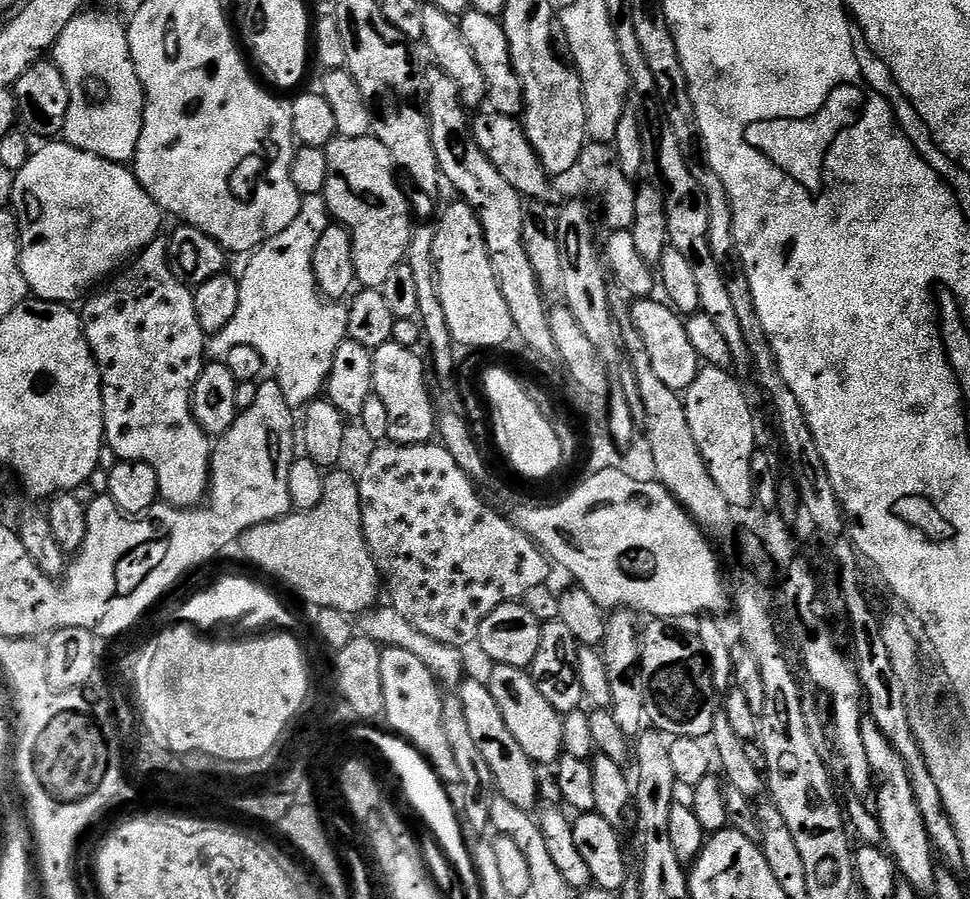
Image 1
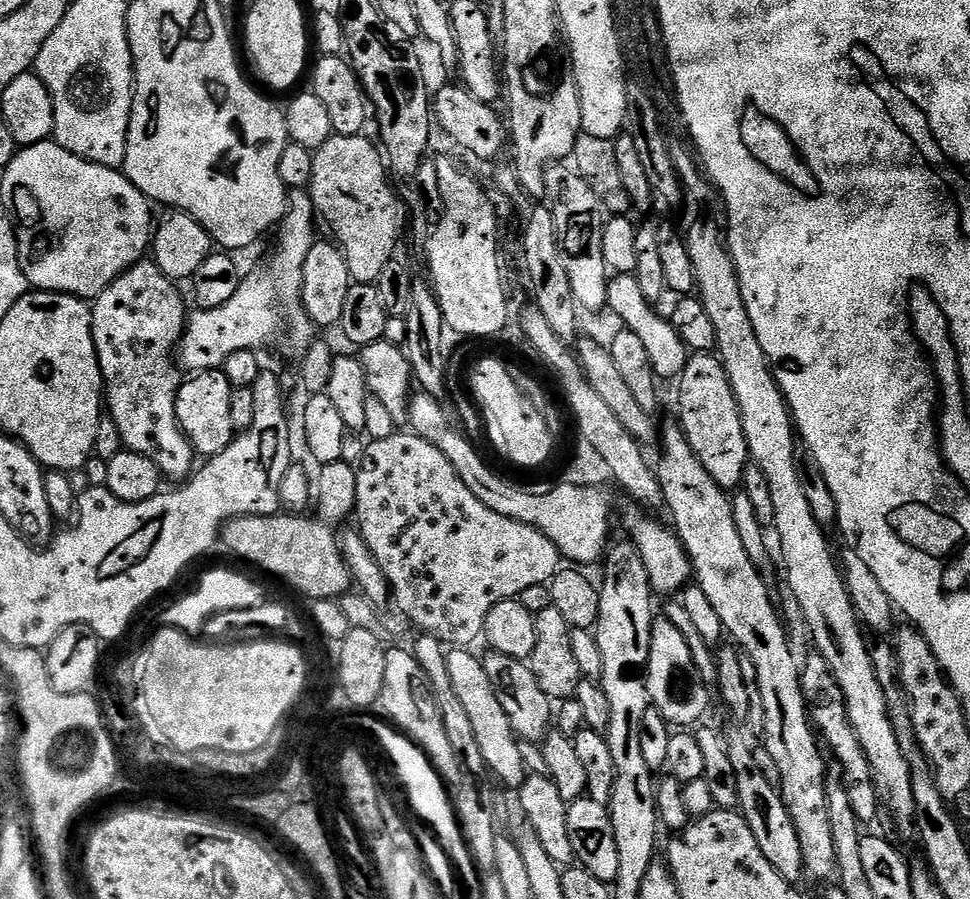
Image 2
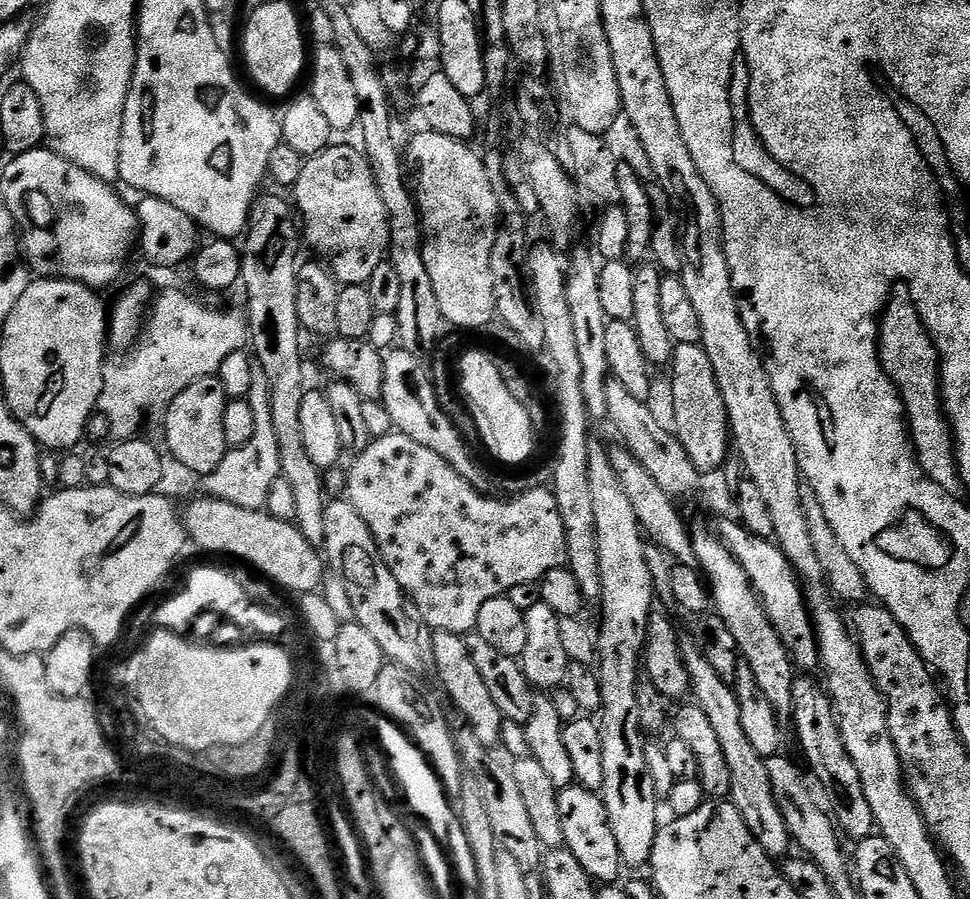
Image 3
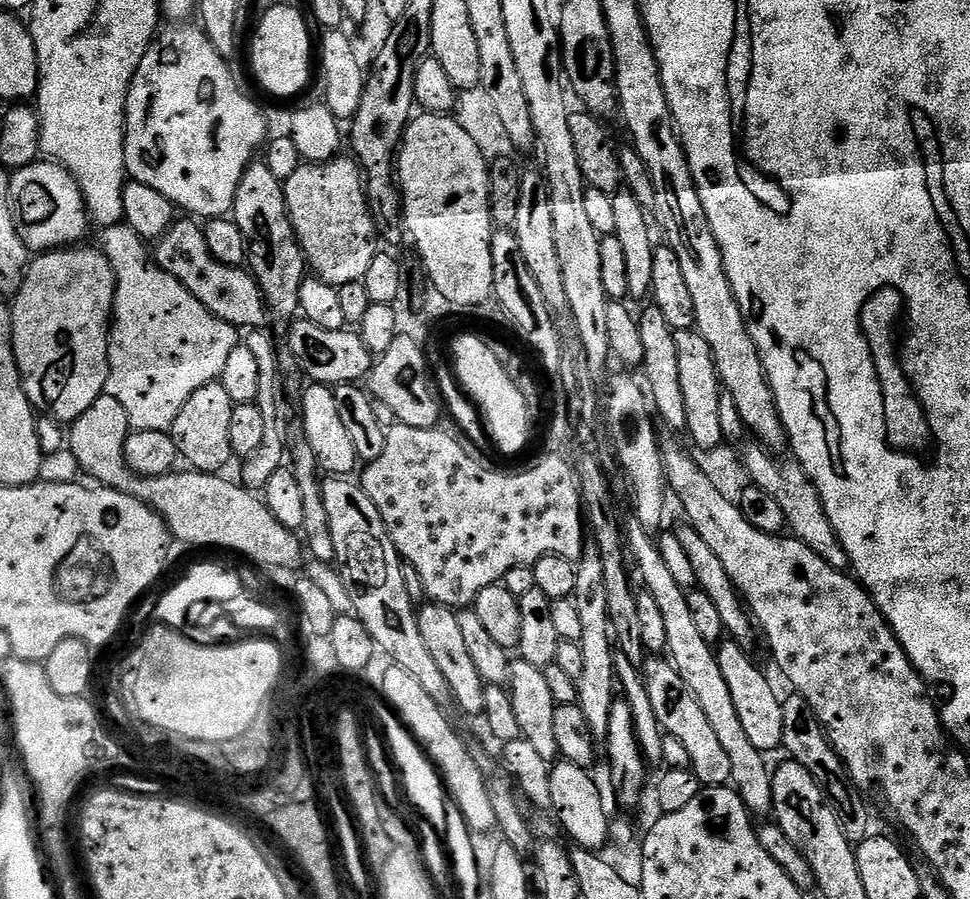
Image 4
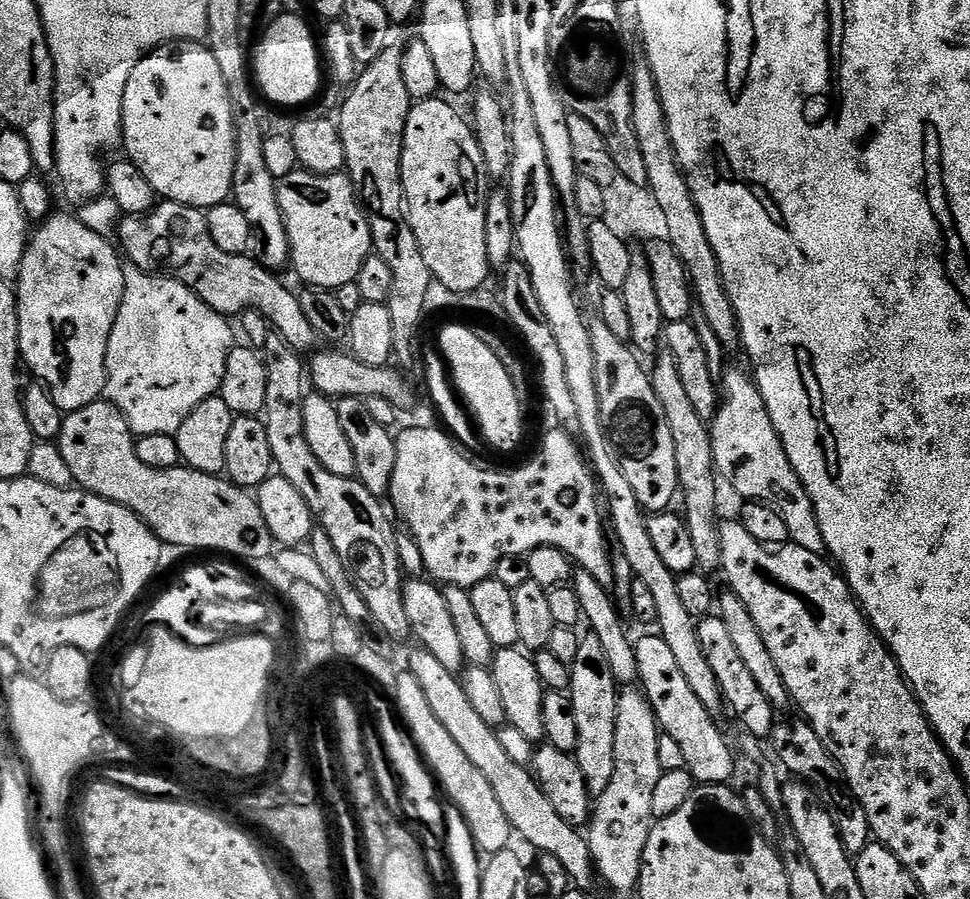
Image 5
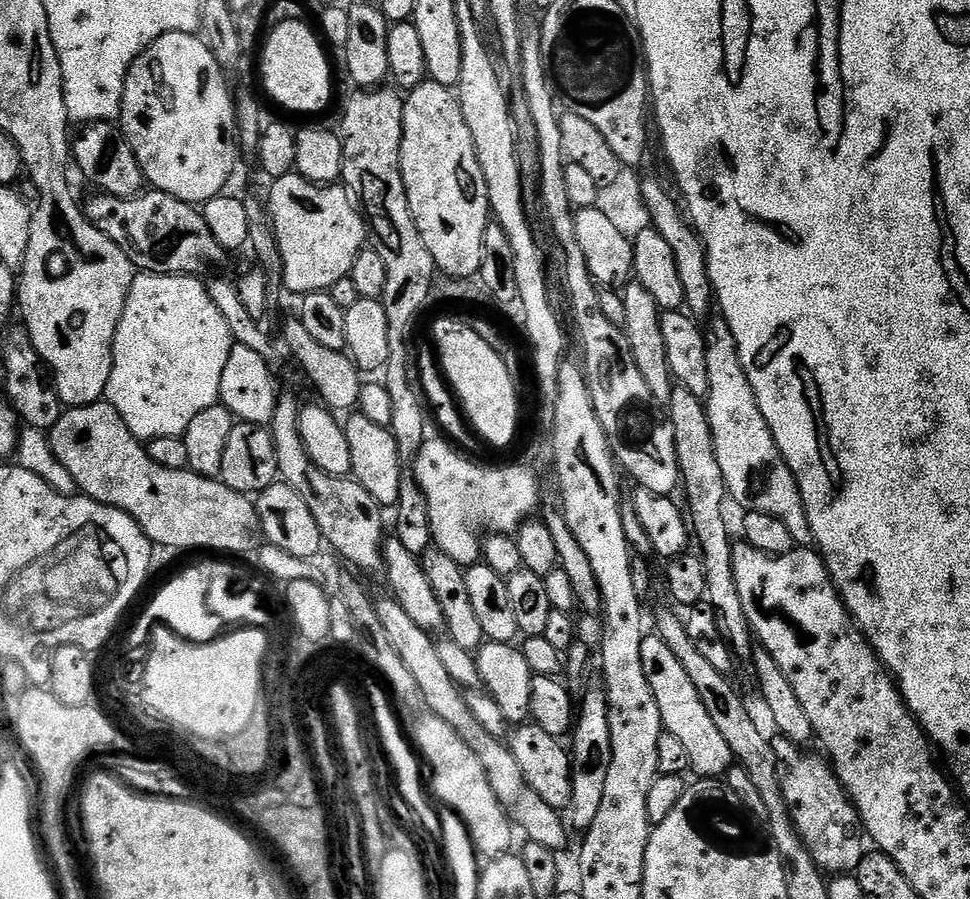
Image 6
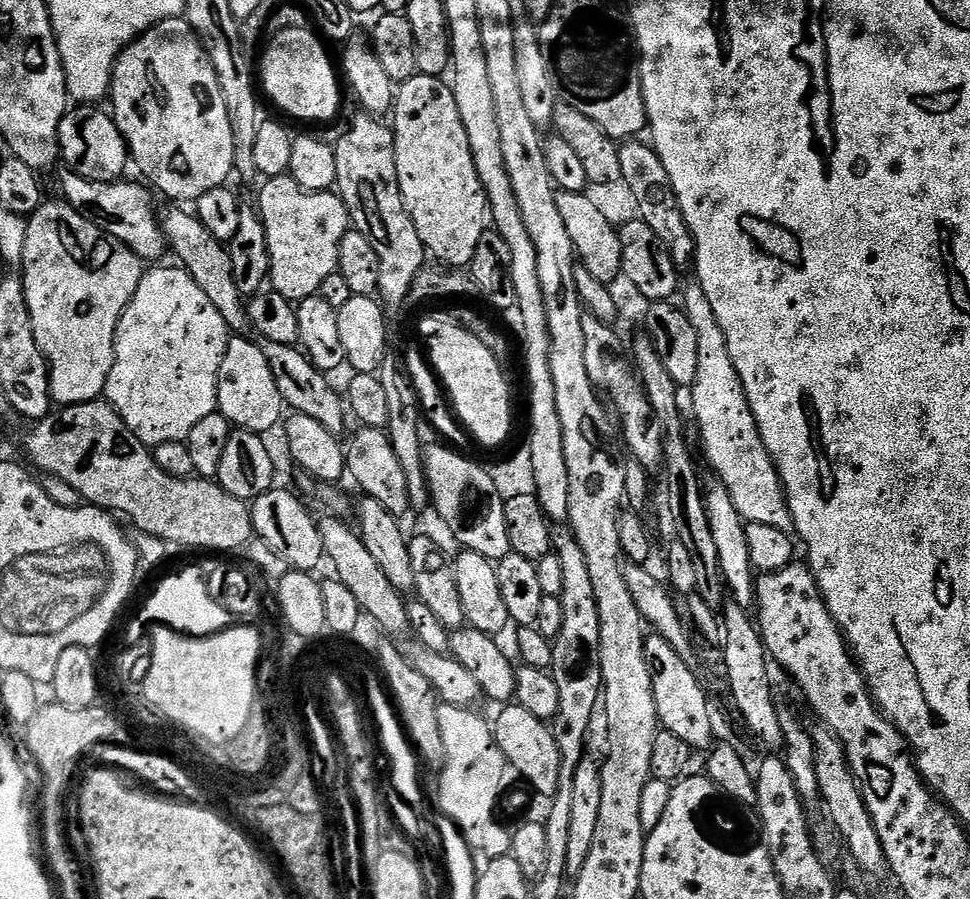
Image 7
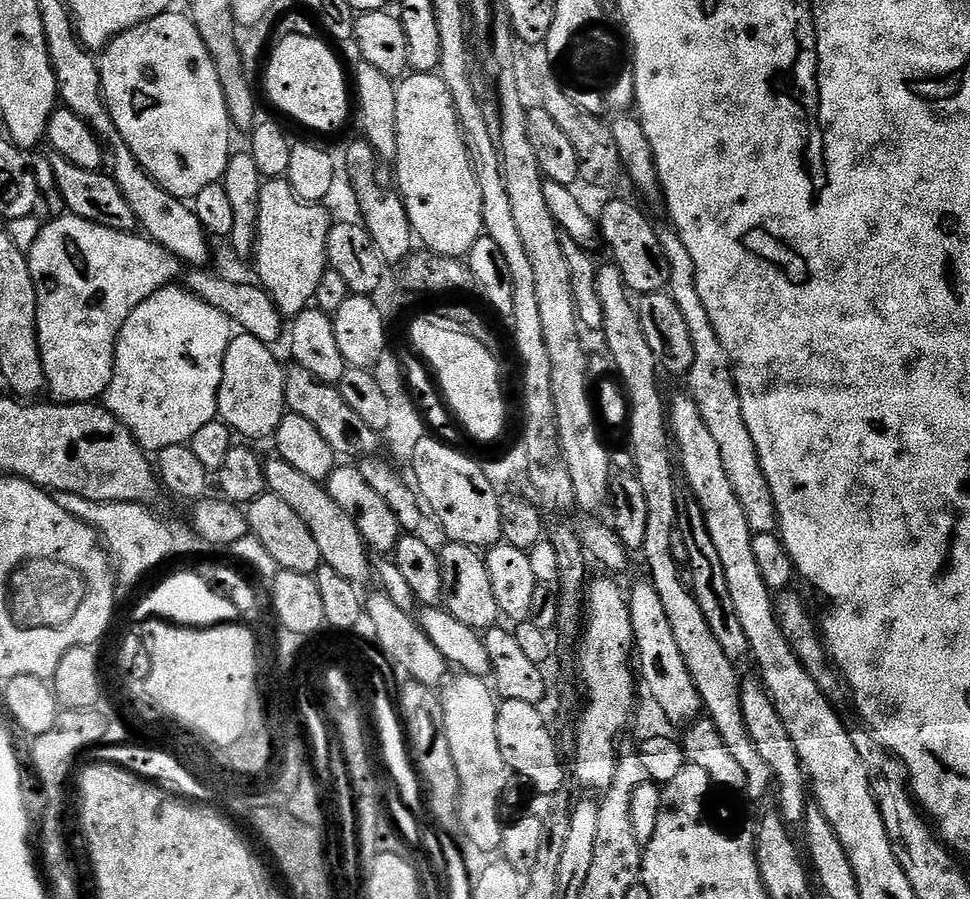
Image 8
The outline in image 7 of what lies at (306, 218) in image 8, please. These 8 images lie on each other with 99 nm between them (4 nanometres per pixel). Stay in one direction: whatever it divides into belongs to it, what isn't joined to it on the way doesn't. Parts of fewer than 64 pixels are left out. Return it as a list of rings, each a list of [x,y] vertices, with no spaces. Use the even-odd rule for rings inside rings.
[[[290,174],[267,178],[259,185],[260,202],[258,209],[265,226],[266,242],[269,248],[269,266],[271,268],[271,291],[282,294],[282,298],[299,302],[307,296],[315,296],[320,291],[322,282],[340,266],[340,243],[350,231],[350,217],[344,199],[335,191],[311,192],[302,186]]]

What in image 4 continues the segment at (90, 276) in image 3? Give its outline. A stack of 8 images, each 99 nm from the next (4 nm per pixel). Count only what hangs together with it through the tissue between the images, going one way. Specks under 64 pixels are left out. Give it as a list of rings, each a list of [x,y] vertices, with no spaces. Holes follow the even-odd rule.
[[[47,158],[15,169],[8,182],[8,197],[14,226],[29,253],[43,254],[79,245],[90,229],[84,196],[75,178],[63,166]]]

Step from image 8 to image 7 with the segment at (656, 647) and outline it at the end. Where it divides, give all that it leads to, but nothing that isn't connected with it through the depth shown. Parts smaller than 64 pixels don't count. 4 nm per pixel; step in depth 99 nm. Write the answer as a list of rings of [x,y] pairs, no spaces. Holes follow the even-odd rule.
[[[649,635],[644,642],[644,649],[646,650],[646,666],[650,666],[650,674],[653,676],[654,706],[658,710],[659,727],[665,732],[675,734],[677,738],[682,738],[682,742],[686,742],[686,746],[690,746],[694,750],[711,749],[714,744],[712,735],[715,734],[716,728],[712,725],[712,708],[708,705],[708,696],[704,693],[699,678],[696,677],[697,673],[690,666],[686,666],[686,662],[682,662],[682,658],[678,658],[678,654],[674,654],[670,642],[666,642],[661,636]]]

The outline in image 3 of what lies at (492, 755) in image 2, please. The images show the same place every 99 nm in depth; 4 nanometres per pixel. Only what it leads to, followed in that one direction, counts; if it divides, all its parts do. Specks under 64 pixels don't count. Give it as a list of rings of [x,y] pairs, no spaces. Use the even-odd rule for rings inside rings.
[[[436,632],[432,637],[430,658],[436,662],[436,670],[445,688],[460,707],[461,714],[468,719],[465,720],[467,727],[472,728],[484,744],[499,745],[500,731],[505,719],[501,716],[498,706],[494,706],[494,698],[490,698],[490,690],[486,688],[486,682],[482,680],[482,674],[474,664],[467,639],[464,636],[455,636],[452,632]]]

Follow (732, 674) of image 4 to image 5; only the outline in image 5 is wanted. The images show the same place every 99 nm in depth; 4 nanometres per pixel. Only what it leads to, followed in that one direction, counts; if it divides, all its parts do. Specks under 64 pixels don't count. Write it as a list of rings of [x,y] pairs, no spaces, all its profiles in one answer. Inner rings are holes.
[[[709,614],[697,623],[698,642],[702,646],[702,654],[706,654],[706,662],[710,662],[710,670],[714,670],[714,678],[718,678],[720,693],[724,696],[725,705],[740,719],[740,724],[747,735],[757,738],[768,738],[772,735],[774,725],[778,720],[777,709],[762,694],[758,681],[750,675],[748,667],[742,663],[730,633],[726,631],[726,622],[720,620],[719,615]]]

